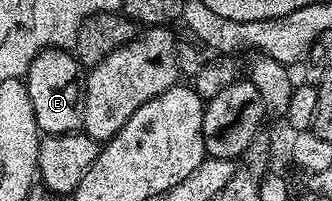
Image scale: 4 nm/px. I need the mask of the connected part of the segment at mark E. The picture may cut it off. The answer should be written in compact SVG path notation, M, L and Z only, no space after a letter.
M44 48L33 54L32 62L28 65L26 85L30 92L30 104L34 104L34 120L41 135L74 134L83 127L82 65L74 53L64 48Z

